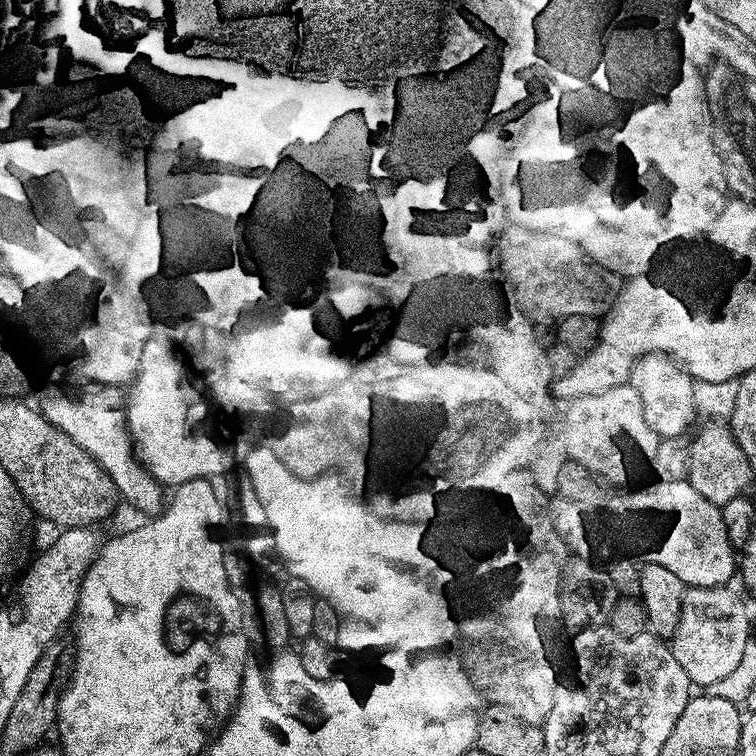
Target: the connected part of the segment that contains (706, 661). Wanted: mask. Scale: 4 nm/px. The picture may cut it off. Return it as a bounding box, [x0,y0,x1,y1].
[670,586,750,686]

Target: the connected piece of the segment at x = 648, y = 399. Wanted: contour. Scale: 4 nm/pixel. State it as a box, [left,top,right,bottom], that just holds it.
[628,352,697,438]

